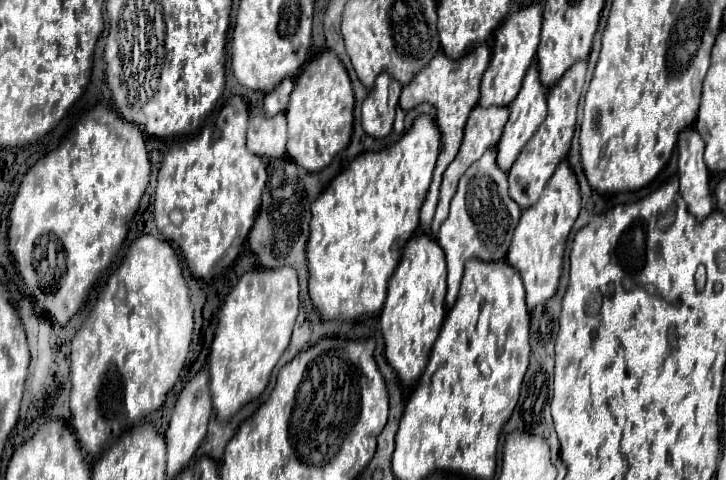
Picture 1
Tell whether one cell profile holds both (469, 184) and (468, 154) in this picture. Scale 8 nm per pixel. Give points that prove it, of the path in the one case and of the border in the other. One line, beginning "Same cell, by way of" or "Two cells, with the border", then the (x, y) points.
Two cells, with the border (448, 218), (450, 203), (458, 188), (460, 177), (471, 167), (471, 164), (480, 160), (480, 157), (483, 157), (488, 149), (496, 147)

